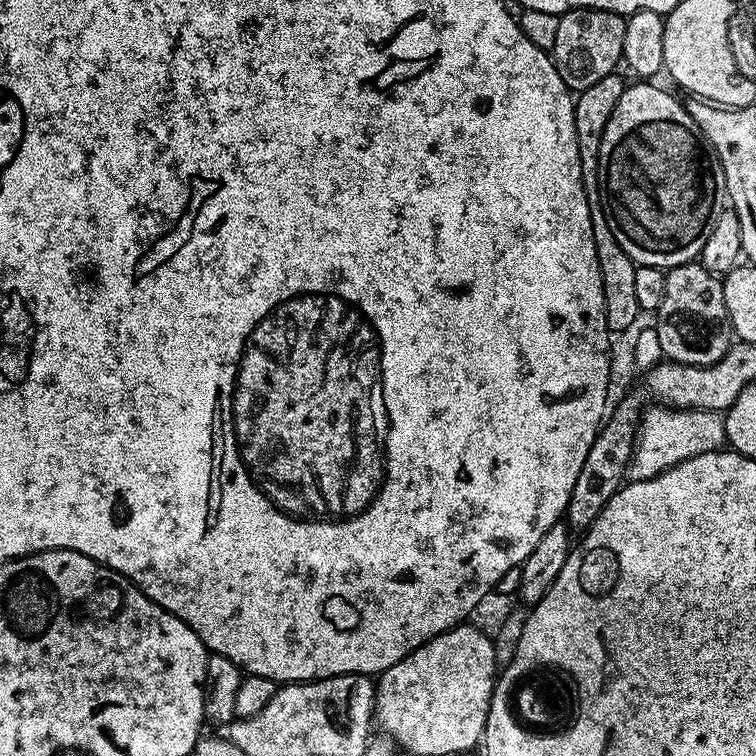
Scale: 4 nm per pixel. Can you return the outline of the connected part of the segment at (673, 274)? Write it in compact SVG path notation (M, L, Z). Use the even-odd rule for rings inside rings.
M699 262L679 264L665 271L666 290L662 298L662 306L654 314L654 327L658 332L659 345L665 361L690 366L710 366L721 360L734 343L732 323L726 314L726 294L724 281L719 275L706 270Z

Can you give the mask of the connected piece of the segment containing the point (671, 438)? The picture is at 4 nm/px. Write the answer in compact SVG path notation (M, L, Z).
M652 406L640 417L636 433L636 446L626 473L629 481L645 480L662 474L686 458L698 454L714 452L725 447L724 417L718 412L702 412L698 408L673 408L671 406Z

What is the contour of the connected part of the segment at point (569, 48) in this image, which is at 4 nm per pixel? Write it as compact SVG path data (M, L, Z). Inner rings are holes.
M572 8L563 13L558 22L558 34L550 50L562 82L576 94L594 86L594 82L613 75L621 67L626 38L625 17L617 12L597 8Z

